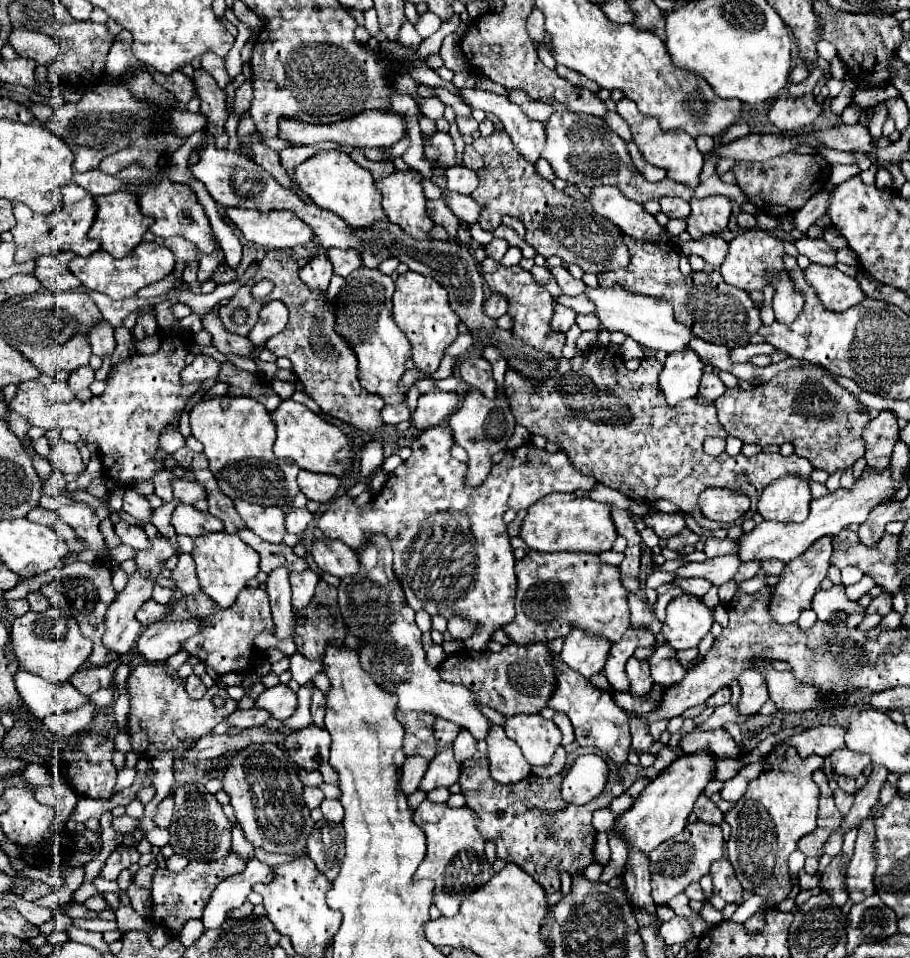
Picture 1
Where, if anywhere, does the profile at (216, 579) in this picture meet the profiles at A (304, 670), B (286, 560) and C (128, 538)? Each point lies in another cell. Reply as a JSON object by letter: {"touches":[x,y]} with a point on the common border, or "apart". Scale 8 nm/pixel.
{"A":"apart","B":{"touches":[253,549]},"C":"apart"}

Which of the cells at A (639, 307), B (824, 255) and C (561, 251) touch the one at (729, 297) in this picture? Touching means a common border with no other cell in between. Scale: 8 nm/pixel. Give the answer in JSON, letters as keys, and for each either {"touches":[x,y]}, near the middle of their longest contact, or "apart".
{"A":{"touches":[653,297]},"B":"apart","C":{"touches":[627,264]}}

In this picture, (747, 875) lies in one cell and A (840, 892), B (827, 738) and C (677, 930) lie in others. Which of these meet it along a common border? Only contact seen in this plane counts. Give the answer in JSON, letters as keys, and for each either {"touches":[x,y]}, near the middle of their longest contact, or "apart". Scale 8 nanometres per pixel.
{"A":"apart","B":{"touches":[797,752]},"C":"apart"}

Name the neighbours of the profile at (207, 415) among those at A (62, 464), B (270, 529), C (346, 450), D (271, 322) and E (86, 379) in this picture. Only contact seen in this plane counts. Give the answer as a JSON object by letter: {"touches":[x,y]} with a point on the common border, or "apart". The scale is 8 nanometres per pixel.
{"A":"apart","B":{"touches":[259,504]},"C":{"touches":[273,444]},"D":"apart","E":"apart"}

